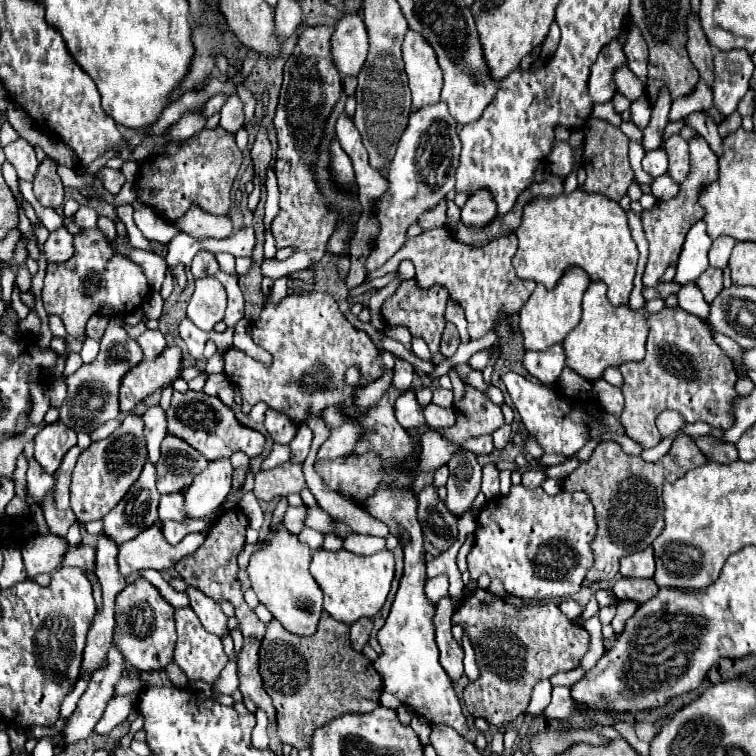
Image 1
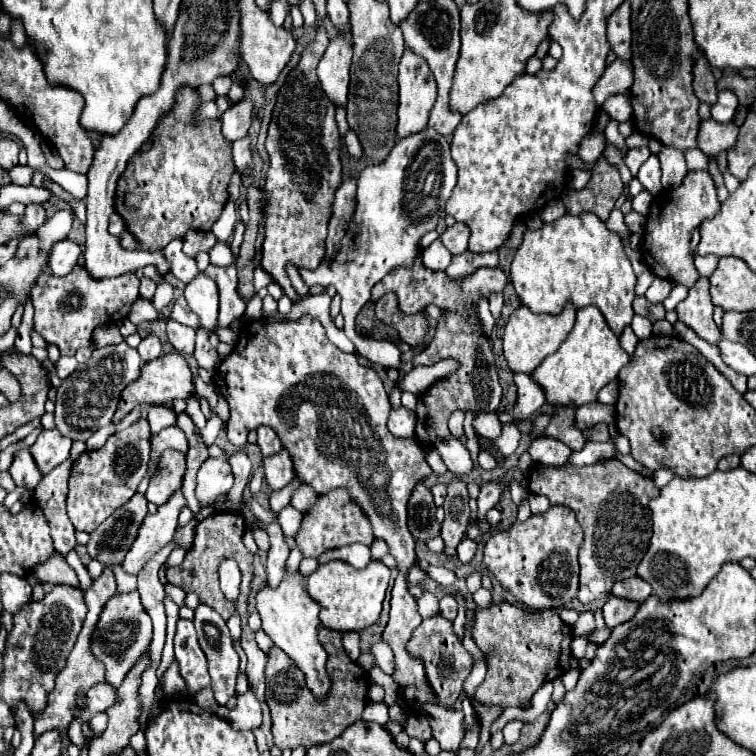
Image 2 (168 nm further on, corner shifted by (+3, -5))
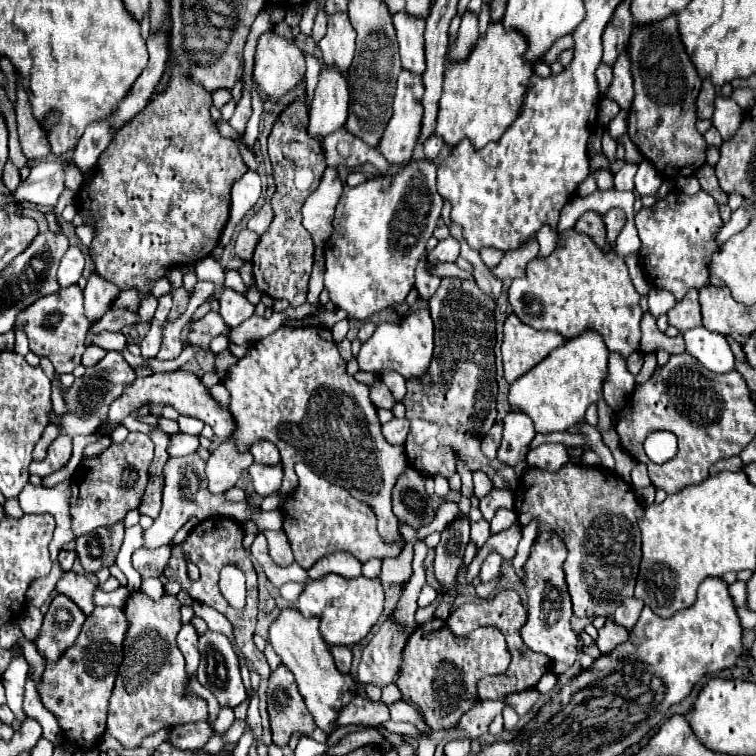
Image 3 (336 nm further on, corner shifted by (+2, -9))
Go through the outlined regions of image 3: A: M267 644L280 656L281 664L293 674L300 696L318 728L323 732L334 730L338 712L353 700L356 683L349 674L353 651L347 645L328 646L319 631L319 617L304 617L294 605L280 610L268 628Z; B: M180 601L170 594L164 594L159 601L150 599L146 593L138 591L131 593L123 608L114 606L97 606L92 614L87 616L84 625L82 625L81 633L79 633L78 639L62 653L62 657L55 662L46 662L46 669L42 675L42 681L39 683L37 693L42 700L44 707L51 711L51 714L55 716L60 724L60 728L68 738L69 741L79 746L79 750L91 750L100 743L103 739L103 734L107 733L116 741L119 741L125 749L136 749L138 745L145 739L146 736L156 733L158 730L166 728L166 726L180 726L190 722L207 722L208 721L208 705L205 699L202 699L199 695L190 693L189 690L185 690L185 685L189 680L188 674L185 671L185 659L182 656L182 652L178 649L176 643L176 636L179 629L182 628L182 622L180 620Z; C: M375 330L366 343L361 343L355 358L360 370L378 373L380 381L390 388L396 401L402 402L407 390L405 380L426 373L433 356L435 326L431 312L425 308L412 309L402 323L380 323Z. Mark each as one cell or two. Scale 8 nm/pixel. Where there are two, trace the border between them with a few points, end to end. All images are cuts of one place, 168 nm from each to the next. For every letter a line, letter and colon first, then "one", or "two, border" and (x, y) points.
A: two, border (330, 646), (329, 652), (333, 657), (335, 666), (343, 673), (348, 674)
B: two, border (123, 608), (128, 627), (122, 640), (121, 664), (108, 700), (106, 732)
C: two, border (379, 374), (384, 369), (389, 368), (398, 372), (404, 380)

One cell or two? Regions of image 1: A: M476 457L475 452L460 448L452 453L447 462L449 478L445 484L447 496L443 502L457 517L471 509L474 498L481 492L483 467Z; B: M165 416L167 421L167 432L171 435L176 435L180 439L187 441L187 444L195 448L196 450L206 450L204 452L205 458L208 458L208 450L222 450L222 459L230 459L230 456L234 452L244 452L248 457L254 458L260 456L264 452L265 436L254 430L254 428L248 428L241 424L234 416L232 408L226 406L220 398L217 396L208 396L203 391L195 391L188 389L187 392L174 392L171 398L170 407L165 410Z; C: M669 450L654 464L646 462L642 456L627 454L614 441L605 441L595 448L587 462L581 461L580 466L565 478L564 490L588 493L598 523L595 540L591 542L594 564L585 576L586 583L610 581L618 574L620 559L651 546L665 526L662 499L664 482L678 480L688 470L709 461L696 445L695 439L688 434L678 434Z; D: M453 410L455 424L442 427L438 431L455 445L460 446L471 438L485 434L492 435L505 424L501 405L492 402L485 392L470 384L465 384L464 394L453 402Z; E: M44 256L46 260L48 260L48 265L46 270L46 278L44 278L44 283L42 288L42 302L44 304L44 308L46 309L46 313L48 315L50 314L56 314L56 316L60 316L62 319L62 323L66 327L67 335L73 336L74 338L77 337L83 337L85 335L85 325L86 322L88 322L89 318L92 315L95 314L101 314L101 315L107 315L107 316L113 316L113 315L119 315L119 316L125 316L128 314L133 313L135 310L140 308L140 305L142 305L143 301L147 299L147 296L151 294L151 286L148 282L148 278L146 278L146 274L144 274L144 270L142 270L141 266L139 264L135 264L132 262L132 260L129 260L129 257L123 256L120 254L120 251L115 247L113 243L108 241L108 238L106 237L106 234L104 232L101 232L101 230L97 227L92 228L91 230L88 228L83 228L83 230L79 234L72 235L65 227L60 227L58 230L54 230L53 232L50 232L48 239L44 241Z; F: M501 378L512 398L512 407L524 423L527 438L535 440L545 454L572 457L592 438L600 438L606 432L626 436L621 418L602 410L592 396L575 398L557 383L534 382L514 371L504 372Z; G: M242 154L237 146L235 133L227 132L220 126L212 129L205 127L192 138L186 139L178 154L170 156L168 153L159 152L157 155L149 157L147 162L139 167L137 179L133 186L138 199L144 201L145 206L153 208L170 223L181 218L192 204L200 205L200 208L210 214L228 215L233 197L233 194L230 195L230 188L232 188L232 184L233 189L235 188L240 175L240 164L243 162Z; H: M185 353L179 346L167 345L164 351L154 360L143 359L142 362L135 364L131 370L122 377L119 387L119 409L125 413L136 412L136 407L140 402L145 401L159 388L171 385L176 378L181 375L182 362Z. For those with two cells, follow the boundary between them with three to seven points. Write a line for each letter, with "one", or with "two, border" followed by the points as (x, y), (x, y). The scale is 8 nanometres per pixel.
A: one
B: one
C: one
D: one
E: two, border (73, 235), (72, 245), (74, 252), (67, 260), (56, 264), (48, 263)
F: one
G: one
H: one

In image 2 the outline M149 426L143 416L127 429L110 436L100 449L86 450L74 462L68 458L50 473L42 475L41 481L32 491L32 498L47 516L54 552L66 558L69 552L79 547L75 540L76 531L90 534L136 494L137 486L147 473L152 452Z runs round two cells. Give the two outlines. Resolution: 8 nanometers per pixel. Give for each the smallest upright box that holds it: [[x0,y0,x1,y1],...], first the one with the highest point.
[[66,416,152,534],[32,458,79,558]]

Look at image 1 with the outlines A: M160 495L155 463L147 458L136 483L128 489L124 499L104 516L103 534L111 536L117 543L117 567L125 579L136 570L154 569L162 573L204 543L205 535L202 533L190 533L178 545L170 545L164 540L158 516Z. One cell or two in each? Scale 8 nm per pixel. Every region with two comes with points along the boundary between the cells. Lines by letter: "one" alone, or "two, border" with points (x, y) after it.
A: two, border (158, 520), (146, 527), (138, 535), (117, 544)

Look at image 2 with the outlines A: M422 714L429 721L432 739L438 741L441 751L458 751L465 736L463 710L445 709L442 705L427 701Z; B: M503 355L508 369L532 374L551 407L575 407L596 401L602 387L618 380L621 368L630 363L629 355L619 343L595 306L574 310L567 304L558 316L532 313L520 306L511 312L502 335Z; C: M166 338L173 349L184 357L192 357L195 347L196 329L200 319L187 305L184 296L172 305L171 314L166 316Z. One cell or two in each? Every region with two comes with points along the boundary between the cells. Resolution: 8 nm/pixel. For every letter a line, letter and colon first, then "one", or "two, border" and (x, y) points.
A: one
B: two, border (576, 310), (572, 327), (562, 343), (531, 373)
C: two, border (169, 316), (182, 323), (195, 329)

